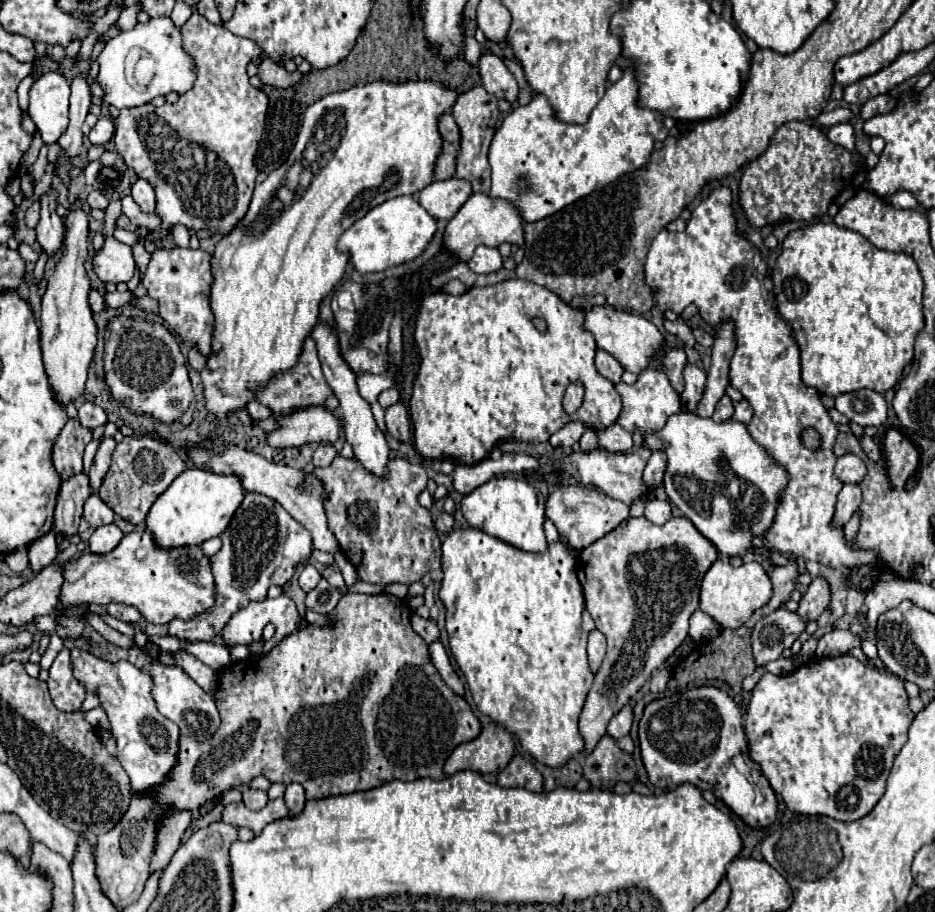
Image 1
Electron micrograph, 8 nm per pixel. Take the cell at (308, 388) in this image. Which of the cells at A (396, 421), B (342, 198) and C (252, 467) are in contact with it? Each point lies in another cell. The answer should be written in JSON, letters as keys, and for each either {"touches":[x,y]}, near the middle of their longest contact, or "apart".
{"A":"apart","B":{"touches":[284,371]},"C":"apart"}

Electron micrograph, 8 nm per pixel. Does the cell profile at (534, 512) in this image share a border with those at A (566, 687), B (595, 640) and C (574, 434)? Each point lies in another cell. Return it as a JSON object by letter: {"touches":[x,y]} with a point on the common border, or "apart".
{"A":{"touches":[509,543]},"B":"apart","C":"apart"}

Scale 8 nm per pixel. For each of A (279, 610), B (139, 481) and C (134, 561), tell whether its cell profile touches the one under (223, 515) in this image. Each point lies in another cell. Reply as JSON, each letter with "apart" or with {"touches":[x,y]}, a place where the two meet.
{"A":"apart","B":{"touches":[161,493]},"C":{"touches":[162,547]}}

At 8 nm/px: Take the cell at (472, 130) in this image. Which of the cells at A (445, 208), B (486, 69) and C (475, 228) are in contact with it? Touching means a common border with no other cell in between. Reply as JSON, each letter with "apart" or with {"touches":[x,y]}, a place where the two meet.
{"A":{"touches":[465,179]},"B":{"touches":[488,91]},"C":{"touches":[481,192]}}

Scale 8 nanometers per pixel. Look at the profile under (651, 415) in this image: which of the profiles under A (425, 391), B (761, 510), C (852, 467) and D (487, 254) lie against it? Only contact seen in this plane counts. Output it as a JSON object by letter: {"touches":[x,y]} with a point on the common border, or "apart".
{"A":{"touches":[621,402]},"B":{"touches":[665,422]},"C":"apart","D":"apart"}

